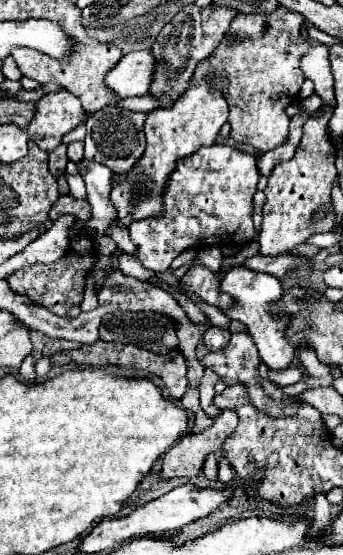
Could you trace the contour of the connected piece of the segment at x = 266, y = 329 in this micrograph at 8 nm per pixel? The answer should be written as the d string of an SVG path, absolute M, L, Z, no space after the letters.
M239 265L239 267L233 267L233 269L229 269L225 273L225 277L221 279L221 289L235 299L235 307L231 311L225 311L225 315L229 315L231 319L237 319L237 321L247 325L247 329L249 329L249 333L251 333L251 337L253 337L253 341L255 341L255 345L259 349L261 361L269 369L287 367L291 363L293 355L295 355L295 347L283 335L289 319L287 317L273 317L271 309L269 309L269 303L277 301L283 295L281 281L277 277L257 273L257 271L251 271L247 267Z

